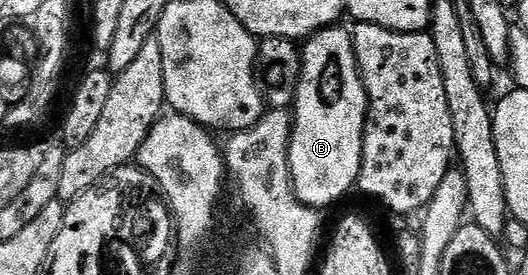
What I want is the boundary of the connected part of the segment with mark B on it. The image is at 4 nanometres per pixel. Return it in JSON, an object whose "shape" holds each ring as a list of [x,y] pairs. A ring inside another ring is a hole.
{"shape":[[[331,27],[315,33],[301,46],[302,81],[294,96],[294,130],[290,136],[290,178],[294,193],[313,209],[326,211],[358,184],[362,166],[362,132],[366,126],[366,88],[358,73],[354,38],[349,28]]]}

